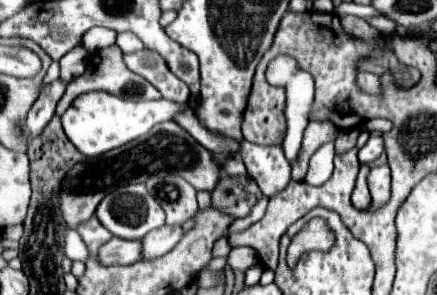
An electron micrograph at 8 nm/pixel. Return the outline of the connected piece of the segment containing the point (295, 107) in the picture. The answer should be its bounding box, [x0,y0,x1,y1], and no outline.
[265,54,315,162]

